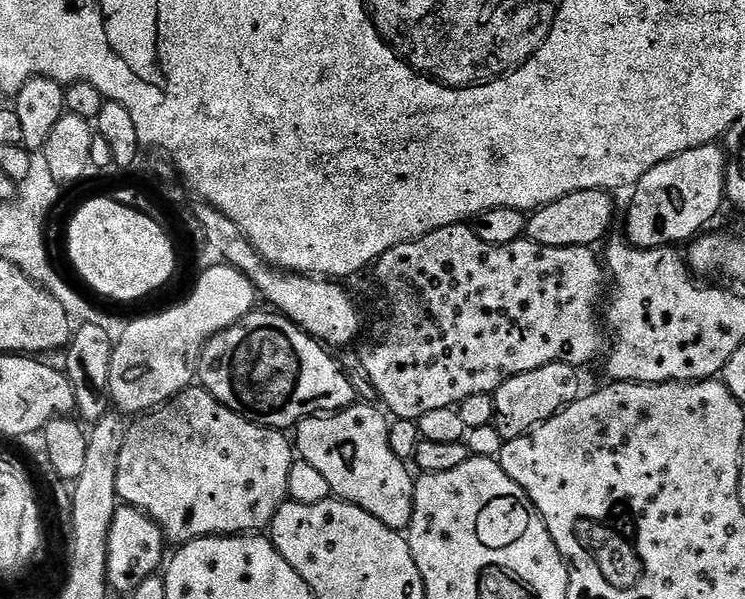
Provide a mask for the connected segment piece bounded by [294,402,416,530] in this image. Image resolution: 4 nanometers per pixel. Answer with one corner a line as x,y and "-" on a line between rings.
357,402
340,412
306,418
294,429
294,448
299,459
310,462
310,466
317,468
326,477
326,482
330,482
333,497
357,504
362,510
366,510
366,514
374,514
374,518
378,518
378,522
386,526
404,530
414,514
416,480
408,473
408,464
391,449
389,417
377,408
372,404

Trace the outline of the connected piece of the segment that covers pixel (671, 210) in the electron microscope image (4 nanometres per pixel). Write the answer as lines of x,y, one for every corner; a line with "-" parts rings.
719,143
706,146
694,146
694,150
682,150
682,154
674,154
666,162
654,166
650,174
641,178
638,187
631,193
632,205
628,208
628,221
624,228
629,244
636,248
667,248
678,242
687,243
697,237
704,227
725,205
725,174
728,165
727,155

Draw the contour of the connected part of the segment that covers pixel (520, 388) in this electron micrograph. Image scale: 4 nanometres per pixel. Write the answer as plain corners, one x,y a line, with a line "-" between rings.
555,360
552,364
538,366
538,370
530,370
526,374
518,374
496,389
494,393
494,410
496,418
494,426
503,440
513,440
529,432
537,424
546,422
554,414
558,414
567,404
580,399
580,376
575,367

